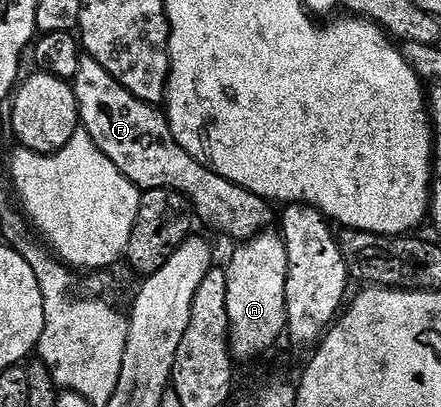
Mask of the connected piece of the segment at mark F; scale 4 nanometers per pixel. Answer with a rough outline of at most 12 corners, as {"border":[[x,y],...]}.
{"border":[[83,56],[81,128],[139,190],[245,243],[271,202],[216,175],[167,114]]}

